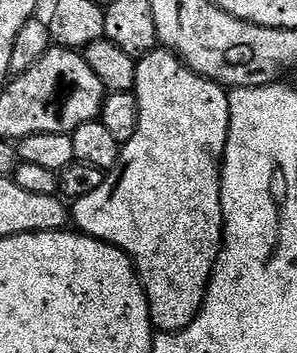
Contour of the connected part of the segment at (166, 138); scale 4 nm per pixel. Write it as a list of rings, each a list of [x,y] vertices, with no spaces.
[[[155,49],[149,51],[137,60],[136,85],[132,94],[138,99],[140,109],[140,125],[136,125],[136,134],[132,141],[122,144],[122,156],[118,158],[118,165],[107,174],[104,185],[91,193],[89,197],[80,197],[72,203],[72,223],[81,234],[91,235],[101,243],[110,243],[118,247],[134,263],[138,278],[142,280],[142,288],[146,291],[146,300],[150,306],[151,324],[159,332],[177,333],[198,317],[198,310],[206,296],[206,287],[210,283],[210,275],[214,272],[214,262],[222,251],[222,160],[226,158],[226,142],[230,136],[230,97],[227,88],[220,83],[213,83],[198,75],[191,67],[186,66],[172,51]]]

